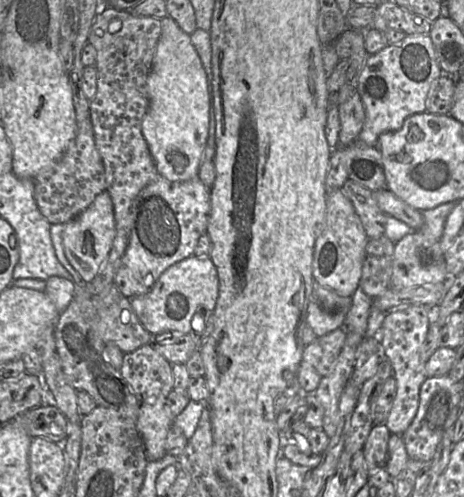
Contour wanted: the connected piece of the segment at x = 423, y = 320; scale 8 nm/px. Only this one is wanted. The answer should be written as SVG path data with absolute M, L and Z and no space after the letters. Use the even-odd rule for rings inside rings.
M424 305L397 307L386 313L379 331L383 357L393 368L396 380L396 394L391 410L384 423L391 434L402 435L413 421L418 405L421 384L427 378L425 364L421 359L421 347L426 340L430 323Z

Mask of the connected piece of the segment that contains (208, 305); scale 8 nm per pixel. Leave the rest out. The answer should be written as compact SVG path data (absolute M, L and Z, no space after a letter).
M191 255L167 268L148 293L130 299L138 319L151 334L189 334L196 312L213 312L219 295L219 279L211 258Z

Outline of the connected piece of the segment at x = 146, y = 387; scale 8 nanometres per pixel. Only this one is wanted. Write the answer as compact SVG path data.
M148 343L124 354L119 371L141 403L153 402L173 390L172 365Z

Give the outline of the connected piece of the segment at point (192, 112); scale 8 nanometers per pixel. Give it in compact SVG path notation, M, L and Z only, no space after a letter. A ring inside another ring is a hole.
M166 15L147 78L148 108L141 131L159 175L168 181L198 177L209 129L207 74L189 34Z

